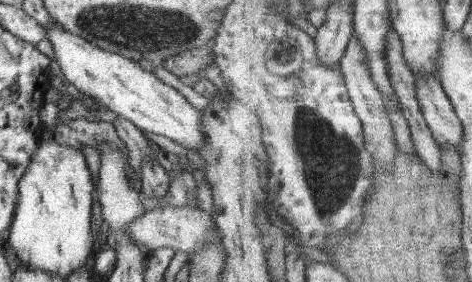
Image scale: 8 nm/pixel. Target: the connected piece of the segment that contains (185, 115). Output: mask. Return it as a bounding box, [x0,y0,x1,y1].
[45,21,204,151]

